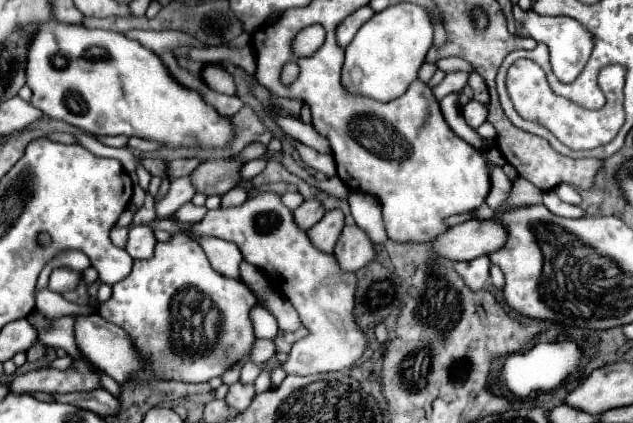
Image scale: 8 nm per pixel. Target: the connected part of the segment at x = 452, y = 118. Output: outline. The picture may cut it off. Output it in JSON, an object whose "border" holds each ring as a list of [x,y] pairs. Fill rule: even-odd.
{"border":[[[450,93],[446,95],[442,101],[440,101],[440,109],[442,109],[442,115],[446,119],[446,123],[450,125],[450,129],[462,137],[464,141],[468,141],[472,147],[480,149],[482,151],[482,139],[480,135],[466,125],[464,117],[462,117],[462,109],[460,109],[460,103],[458,103],[458,95],[456,93]]]}

